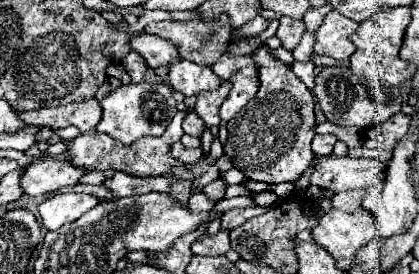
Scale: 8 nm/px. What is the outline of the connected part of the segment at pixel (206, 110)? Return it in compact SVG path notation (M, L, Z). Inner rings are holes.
M226 80L226 82L220 84L218 90L214 90L214 92L202 92L202 96L198 96L194 112L204 120L206 126L218 126L220 124L218 108L226 100L230 88L232 88L232 84Z

